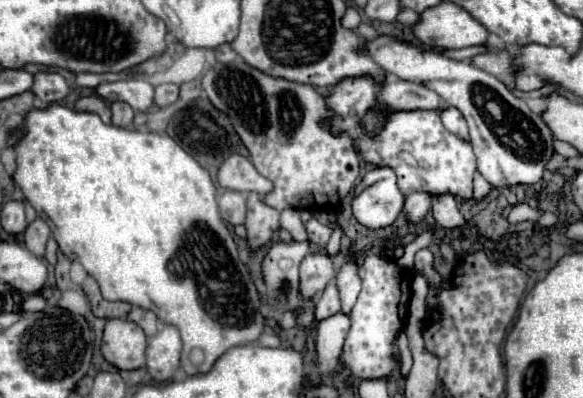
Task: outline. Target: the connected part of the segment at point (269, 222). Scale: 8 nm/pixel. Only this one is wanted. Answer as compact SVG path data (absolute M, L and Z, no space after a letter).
M248 192L246 198L248 216L246 216L246 230L248 230L248 244L250 248L260 248L270 244L274 232L280 228L280 212L268 204L264 204L258 192Z

